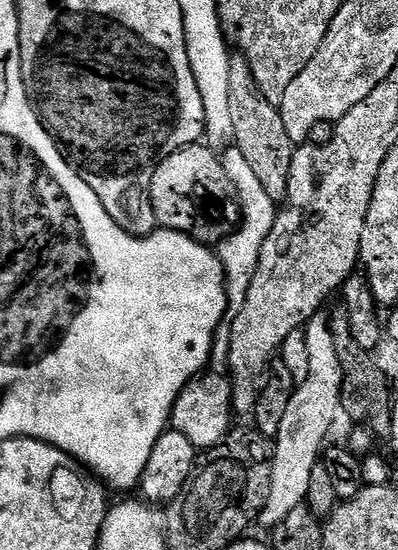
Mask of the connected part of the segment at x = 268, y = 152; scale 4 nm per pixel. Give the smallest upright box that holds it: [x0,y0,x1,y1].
[229,54,294,202]

